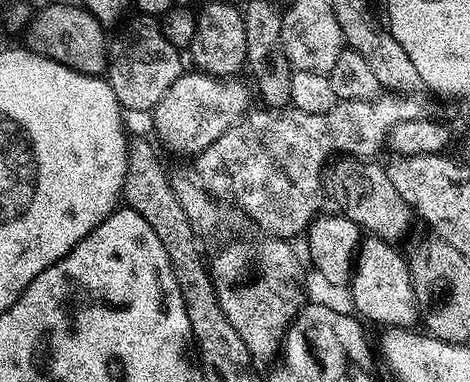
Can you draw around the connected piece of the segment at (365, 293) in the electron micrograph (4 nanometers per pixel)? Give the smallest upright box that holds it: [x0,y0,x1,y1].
[350,234,418,329]

